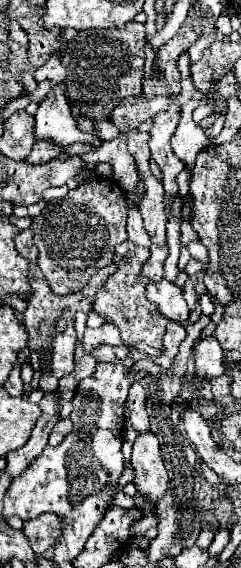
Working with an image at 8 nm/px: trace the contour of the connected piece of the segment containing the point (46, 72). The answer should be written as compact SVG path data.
M53 53L51 59L43 67L39 67L35 71L35 81L37 83L39 81L45 81L45 79L47 81L53 81L53 83L61 83L65 79L65 67L61 65L61 59L59 59L57 53Z

